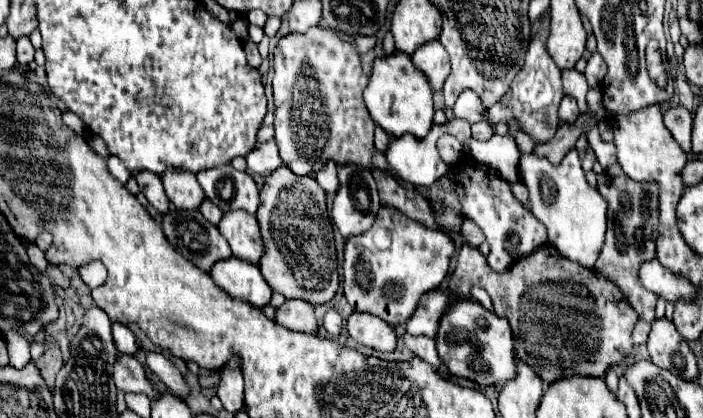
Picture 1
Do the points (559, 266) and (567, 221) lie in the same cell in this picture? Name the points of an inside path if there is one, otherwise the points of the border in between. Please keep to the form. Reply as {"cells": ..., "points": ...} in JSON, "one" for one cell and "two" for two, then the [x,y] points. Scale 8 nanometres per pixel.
{"cells":"two","points":[[549,244],[552,244],[553,248],[556,248],[564,257],[570,259],[570,261],[575,261],[576,263],[583,265],[584,267],[595,268]]}

